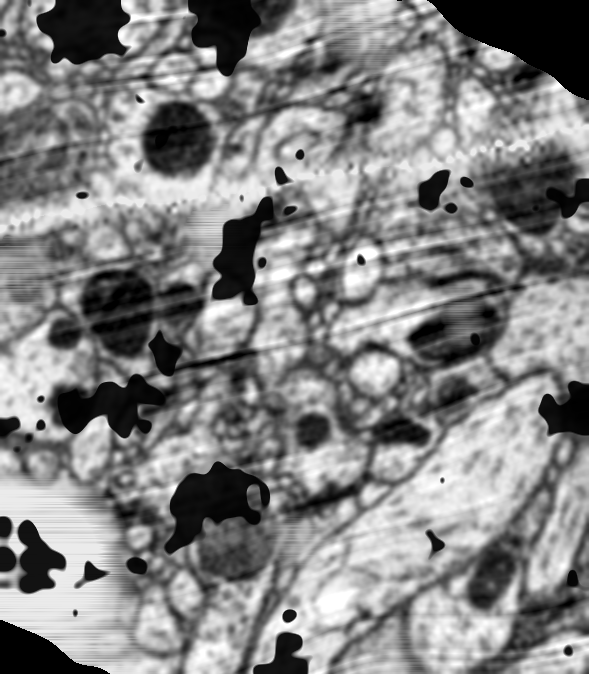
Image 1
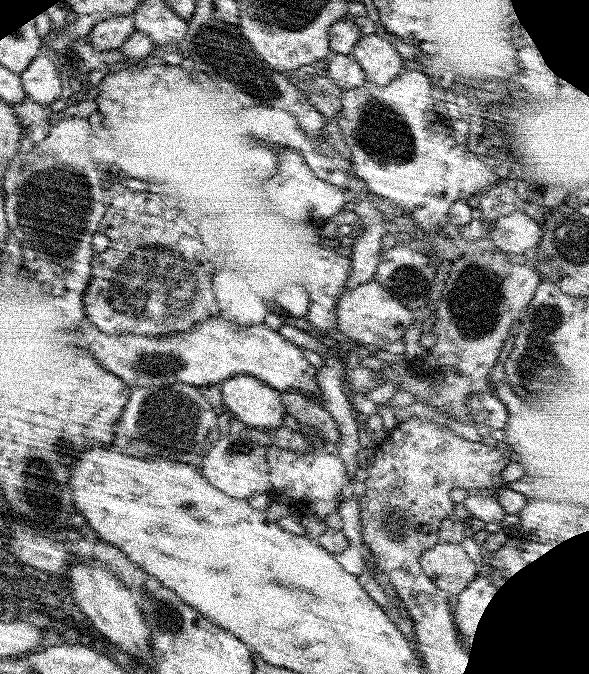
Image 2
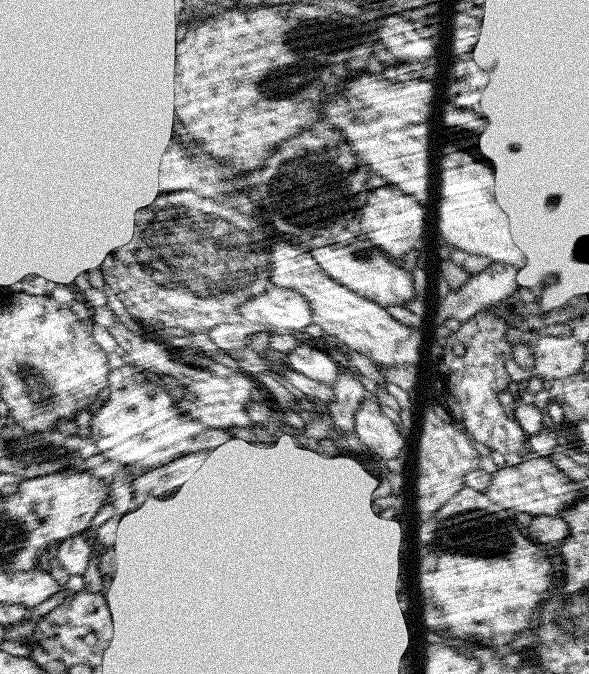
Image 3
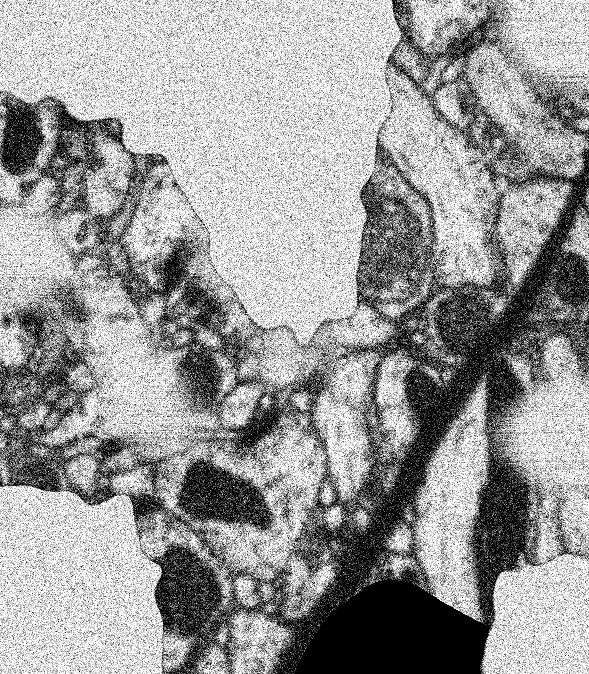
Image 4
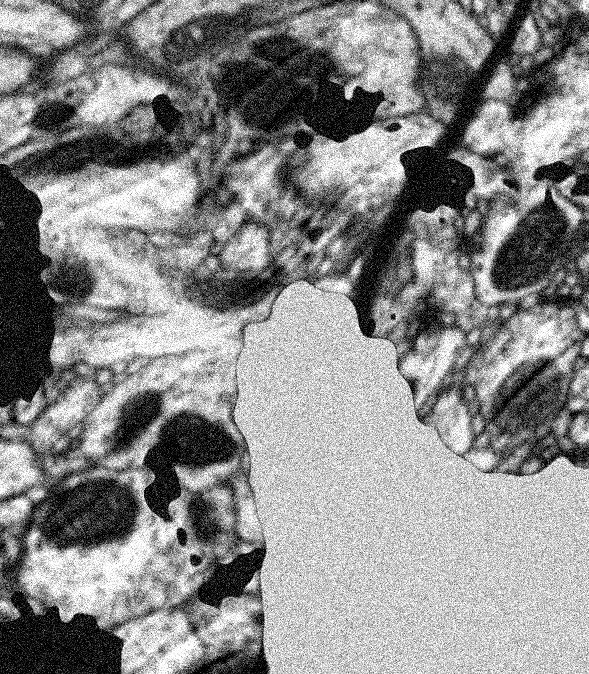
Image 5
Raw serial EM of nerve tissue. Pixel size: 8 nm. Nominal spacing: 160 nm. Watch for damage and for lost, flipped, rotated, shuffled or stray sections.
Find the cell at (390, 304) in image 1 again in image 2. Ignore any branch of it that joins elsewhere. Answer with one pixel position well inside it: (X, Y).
(215, 351)

